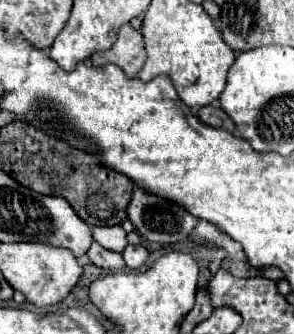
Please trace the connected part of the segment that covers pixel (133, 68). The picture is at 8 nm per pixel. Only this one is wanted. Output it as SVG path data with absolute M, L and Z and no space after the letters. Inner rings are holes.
M129 24L121 26L115 44L103 54L93 54L91 62L95 66L103 66L107 62L113 62L125 74L135 78L145 62L145 46L143 46L141 34L137 30L133 30Z

